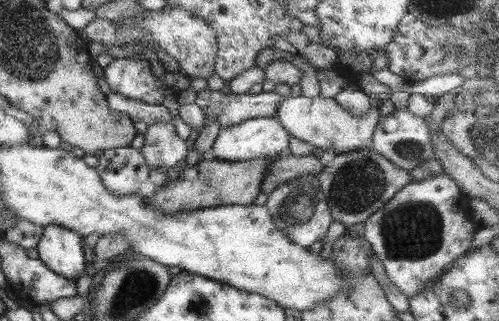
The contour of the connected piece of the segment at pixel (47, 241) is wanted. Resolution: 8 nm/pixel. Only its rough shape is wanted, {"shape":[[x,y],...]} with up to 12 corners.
{"shape":[[43,226],[38,258],[75,280],[85,266],[82,239],[63,226]]}

